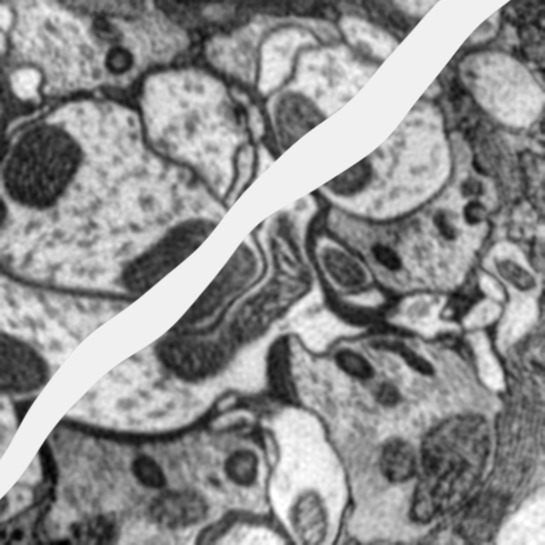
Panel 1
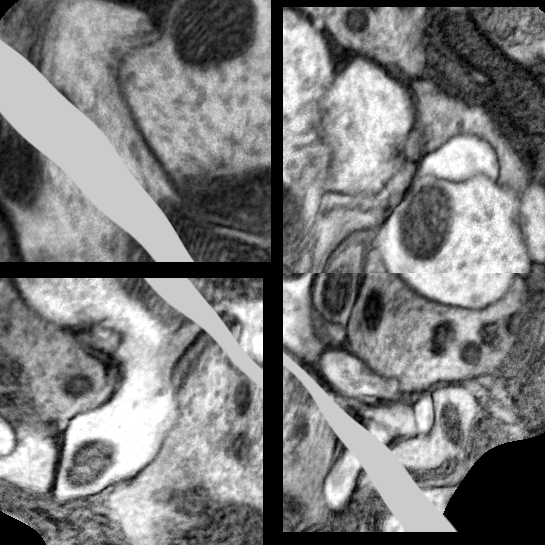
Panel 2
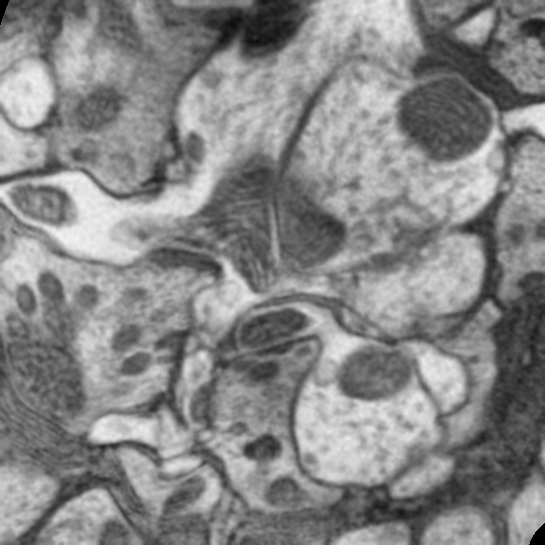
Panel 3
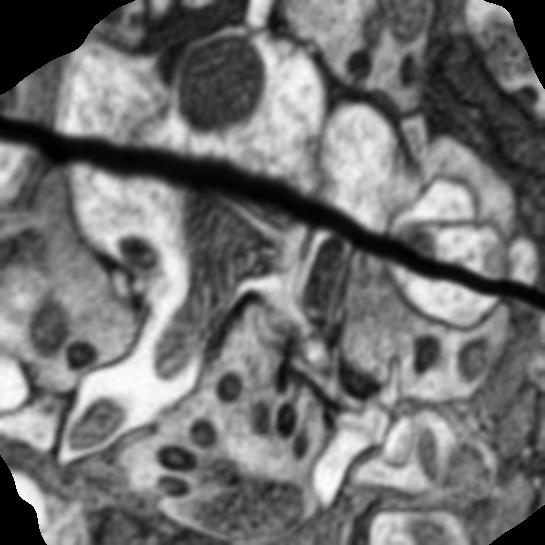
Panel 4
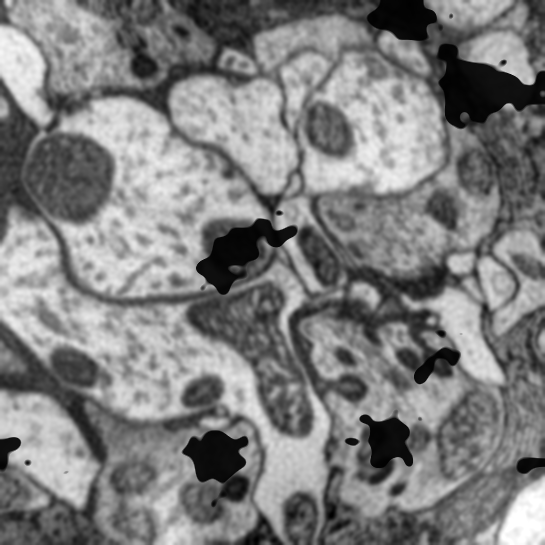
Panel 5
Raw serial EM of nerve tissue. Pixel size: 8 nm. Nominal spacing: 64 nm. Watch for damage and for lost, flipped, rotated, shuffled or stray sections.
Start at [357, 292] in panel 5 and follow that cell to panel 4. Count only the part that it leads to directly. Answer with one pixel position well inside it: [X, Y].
[315, 350]

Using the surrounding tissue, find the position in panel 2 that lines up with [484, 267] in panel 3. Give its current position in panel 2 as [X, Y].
[382, 75]

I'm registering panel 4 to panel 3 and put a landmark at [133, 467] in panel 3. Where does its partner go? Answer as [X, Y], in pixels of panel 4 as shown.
[373, 475]

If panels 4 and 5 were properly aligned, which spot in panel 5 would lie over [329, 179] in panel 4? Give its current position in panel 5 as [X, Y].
[209, 146]

